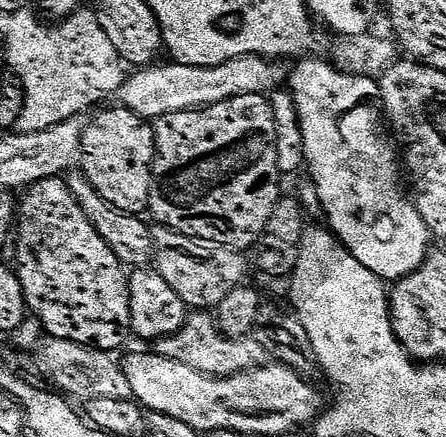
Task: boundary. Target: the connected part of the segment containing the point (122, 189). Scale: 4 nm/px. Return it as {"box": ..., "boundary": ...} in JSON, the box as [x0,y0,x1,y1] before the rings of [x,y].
{"box":[78,107,156,215],"boundary":[[[123,107],[115,108],[101,108],[95,114],[97,117],[85,124],[78,169],[86,175],[86,179],[90,179],[94,191],[98,191],[98,195],[102,195],[106,203],[123,213],[140,215],[152,204],[152,164],[156,158],[156,131],[145,118],[139,117],[134,111]]]}

